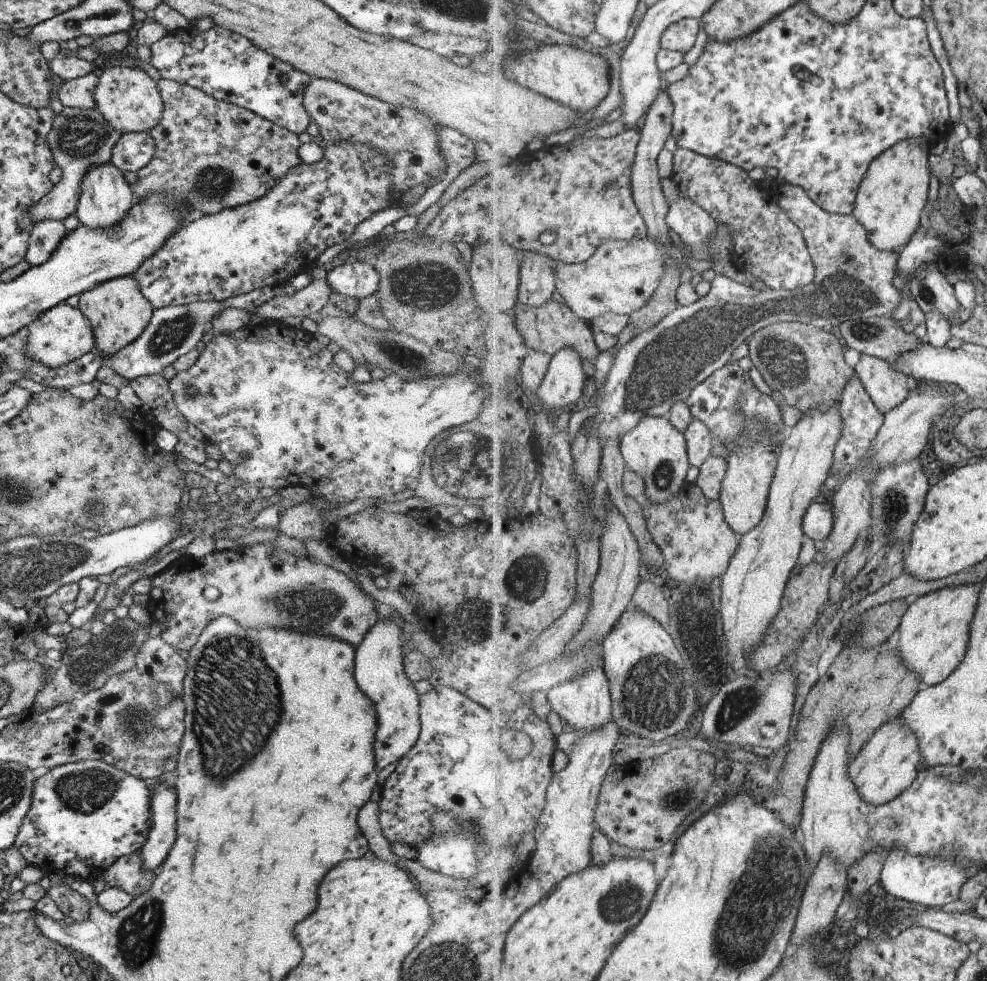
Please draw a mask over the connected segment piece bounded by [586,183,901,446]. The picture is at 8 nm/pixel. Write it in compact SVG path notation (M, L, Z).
M781 183L779 206L789 214L789 218L803 230L813 266L815 266L815 280L805 288L787 291L772 289L753 290L749 286L737 284L731 278L715 275L711 291L700 298L699 302L689 307L680 307L673 311L653 329L643 332L622 346L615 356L609 382L605 384L605 392L601 400L597 401L597 416L601 420L588 422L593 428L595 436L603 446L609 438L622 439L636 422L641 422L640 416L668 417L671 408L677 402L686 402L691 392L710 378L717 370L724 368L733 352L749 338L775 322L800 321L801 323L820 322L827 326L831 323L841 324L850 319L865 319L866 317L881 317L891 315L895 306L901 304L901 292L893 286L896 274L898 253L879 251L869 242L865 226L851 214L829 213L818 206L809 197L805 188L790 183Z

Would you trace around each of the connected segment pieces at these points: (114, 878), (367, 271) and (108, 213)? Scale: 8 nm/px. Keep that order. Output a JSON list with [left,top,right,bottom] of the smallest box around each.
[[101,852,156,899],[321,261,379,300],[74,163,134,230]]

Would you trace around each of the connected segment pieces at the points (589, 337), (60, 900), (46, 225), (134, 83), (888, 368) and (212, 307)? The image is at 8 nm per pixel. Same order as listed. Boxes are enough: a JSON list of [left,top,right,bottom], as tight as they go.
[[515,300,601,363],[45,885,90,922],[24,220,68,267],[93,65,163,134],[855,355,913,415],[105,301,225,381]]

